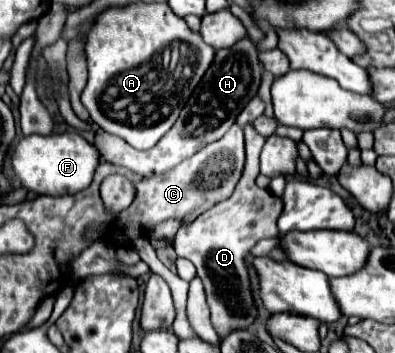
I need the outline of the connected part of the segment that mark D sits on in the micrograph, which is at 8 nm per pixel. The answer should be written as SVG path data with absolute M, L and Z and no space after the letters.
M245 125L245 149L247 161L243 175L233 191L233 195L215 205L213 209L199 215L191 225L185 225L175 235L175 253L179 257L189 259L197 267L197 275L203 279L207 305L211 309L211 323L217 329L219 337L225 337L233 329L247 327L255 321L257 309L253 305L253 297L249 291L249 275L245 265L245 255L249 255L251 247L259 239L269 239L279 235L277 219L283 211L283 199L273 195L269 189L261 189L255 185L255 177L259 175L259 153L263 149L265 137L255 133L253 125Z

